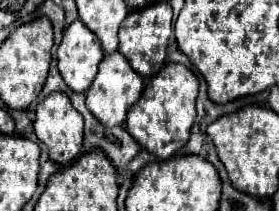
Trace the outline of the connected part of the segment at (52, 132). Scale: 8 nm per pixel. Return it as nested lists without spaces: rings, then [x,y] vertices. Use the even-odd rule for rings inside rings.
[[[53,92],[49,94],[39,106],[37,106],[37,120],[35,120],[35,134],[37,138],[47,144],[49,158],[57,162],[59,166],[69,166],[73,158],[81,154],[83,146],[83,118],[81,114],[71,106],[65,92]]]

